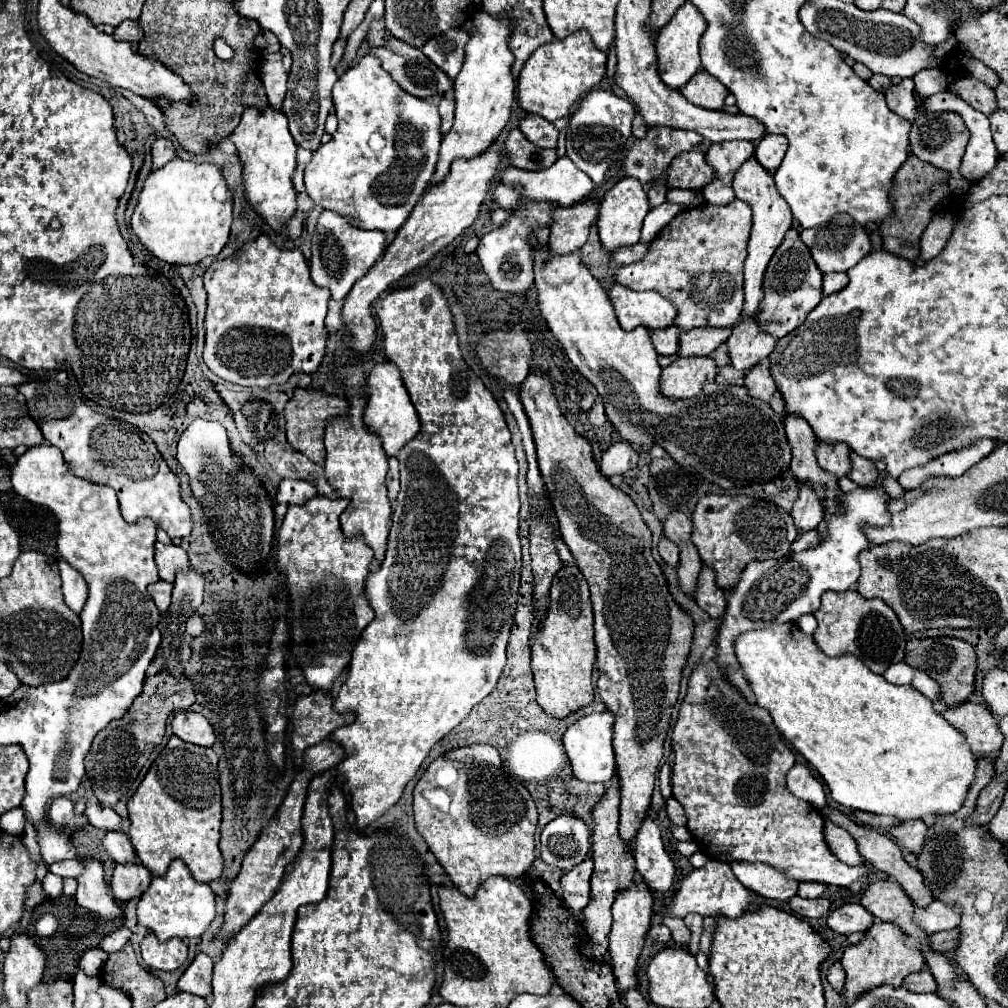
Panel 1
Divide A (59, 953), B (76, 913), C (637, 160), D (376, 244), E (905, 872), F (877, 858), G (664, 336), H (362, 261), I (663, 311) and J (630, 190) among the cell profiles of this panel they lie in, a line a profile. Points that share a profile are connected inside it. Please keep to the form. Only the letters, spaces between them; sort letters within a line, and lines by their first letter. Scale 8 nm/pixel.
A B
C
D H
E F
G
I
J

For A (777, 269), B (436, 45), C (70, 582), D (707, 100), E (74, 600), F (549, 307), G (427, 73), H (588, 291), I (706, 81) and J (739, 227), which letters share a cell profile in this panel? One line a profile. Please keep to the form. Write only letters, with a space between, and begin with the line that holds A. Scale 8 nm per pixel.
A
B
C E
D I
F H
G
J

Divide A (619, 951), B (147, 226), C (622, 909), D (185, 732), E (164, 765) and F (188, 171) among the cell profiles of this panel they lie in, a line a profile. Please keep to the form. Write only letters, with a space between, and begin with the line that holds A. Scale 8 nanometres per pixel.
A C
B F
D
E

